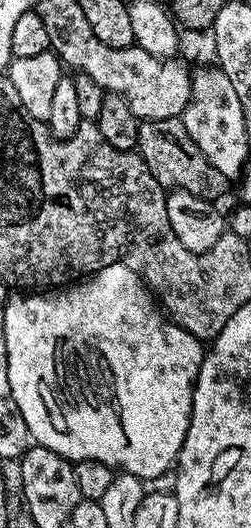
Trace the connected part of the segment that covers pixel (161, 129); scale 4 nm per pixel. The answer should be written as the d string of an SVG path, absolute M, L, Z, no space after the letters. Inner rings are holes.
M165 118L163 121L146 121L139 125L139 143L137 151L143 157L145 166L149 166L149 174L157 178L164 190L175 189L189 194L197 194L212 202L227 192L229 177L221 174L205 154L201 154L201 146L189 138L189 130L185 130L182 119Z

